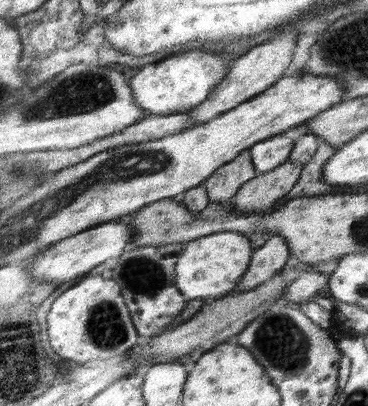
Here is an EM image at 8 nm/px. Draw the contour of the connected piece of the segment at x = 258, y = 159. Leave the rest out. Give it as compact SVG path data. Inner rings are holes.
M296 127L253 144L248 150L252 153L257 174L275 170L275 168L289 160L296 141L304 132L305 128Z

